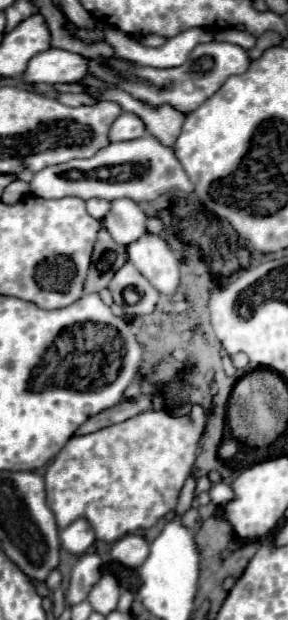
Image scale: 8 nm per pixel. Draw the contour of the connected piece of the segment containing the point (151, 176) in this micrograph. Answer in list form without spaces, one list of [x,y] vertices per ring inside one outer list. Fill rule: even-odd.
[[[151,135],[139,137],[137,141],[121,141],[117,145],[111,143],[99,149],[89,159],[71,159],[61,165],[45,167],[43,171],[35,173],[31,181],[31,193],[43,199],[59,199],[65,195],[75,195],[85,201],[93,197],[113,201],[127,197],[139,203],[139,201],[151,201],[169,189],[181,189],[191,193],[193,183],[181,169],[181,163],[173,155],[173,149],[163,147]]]

